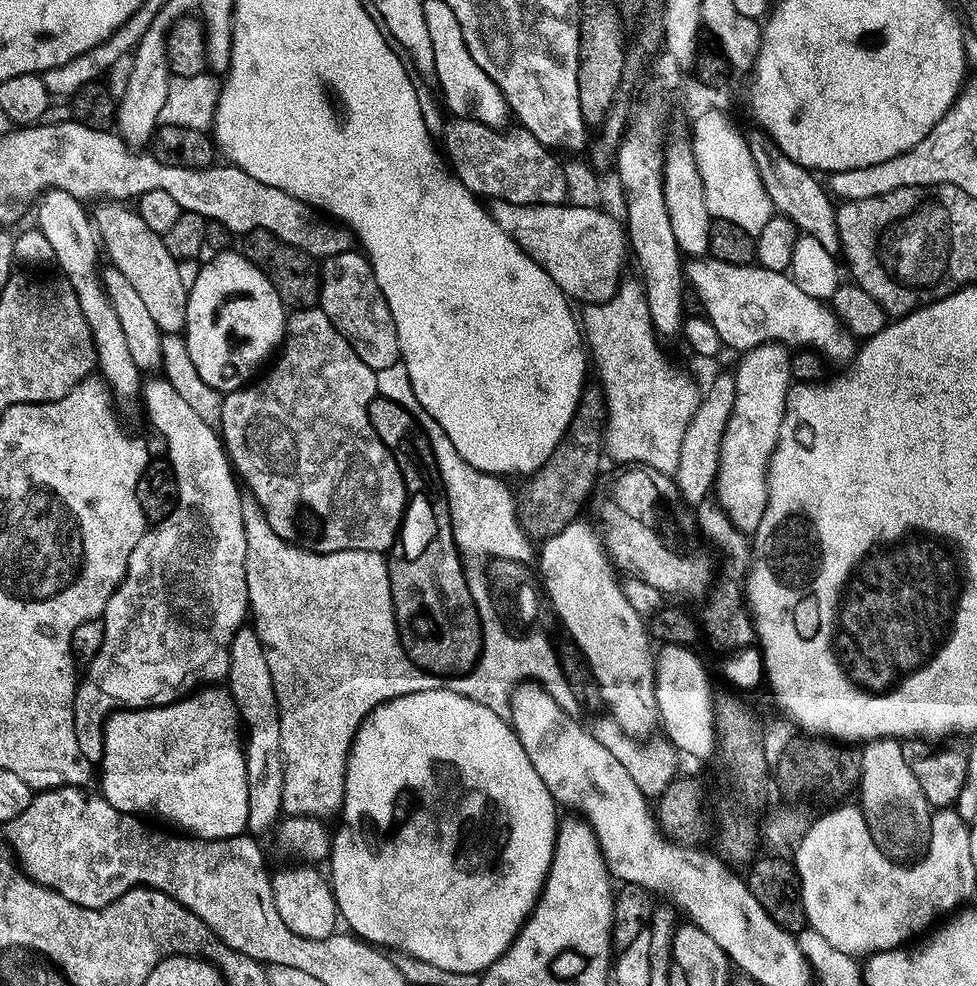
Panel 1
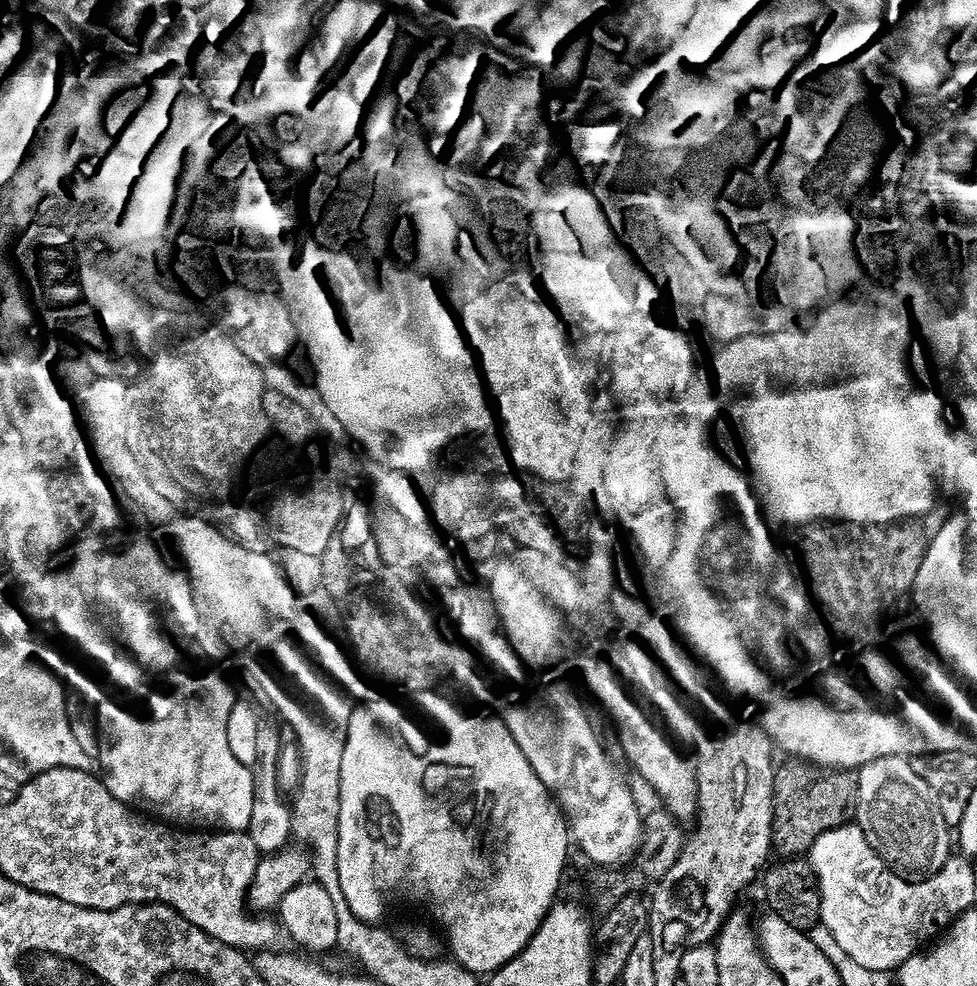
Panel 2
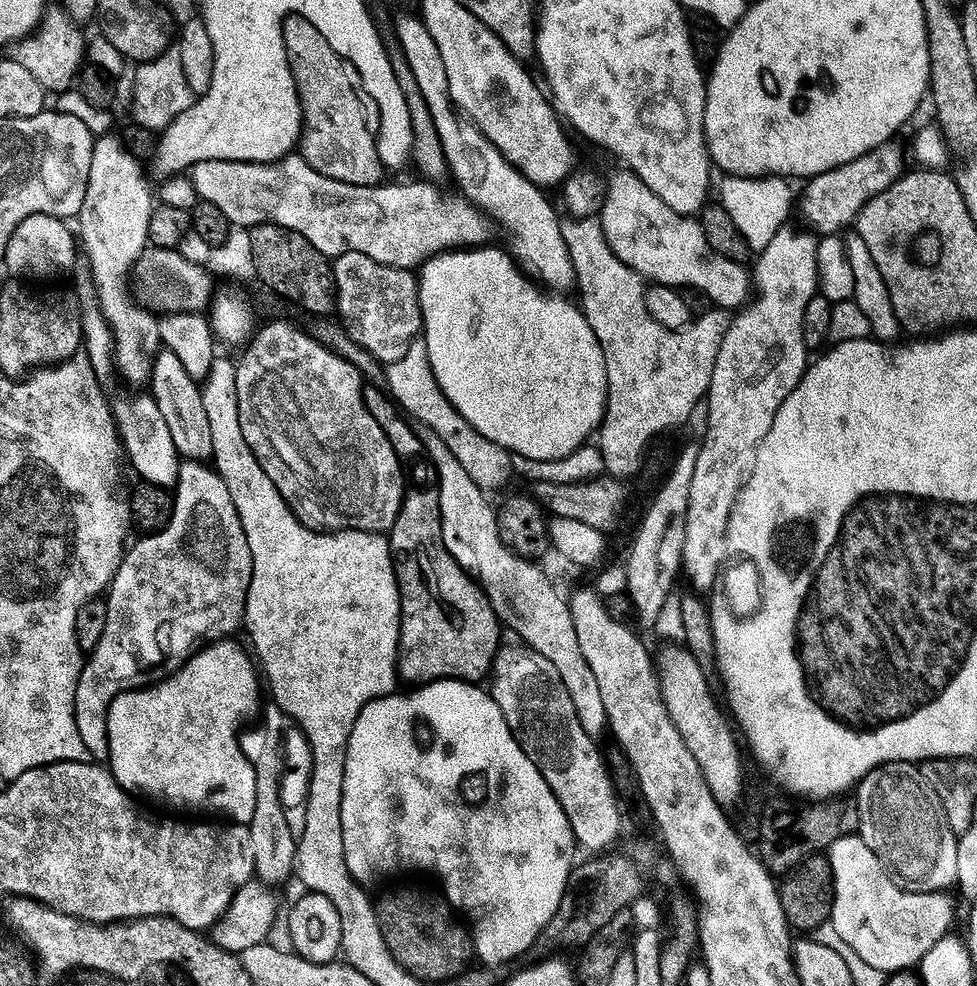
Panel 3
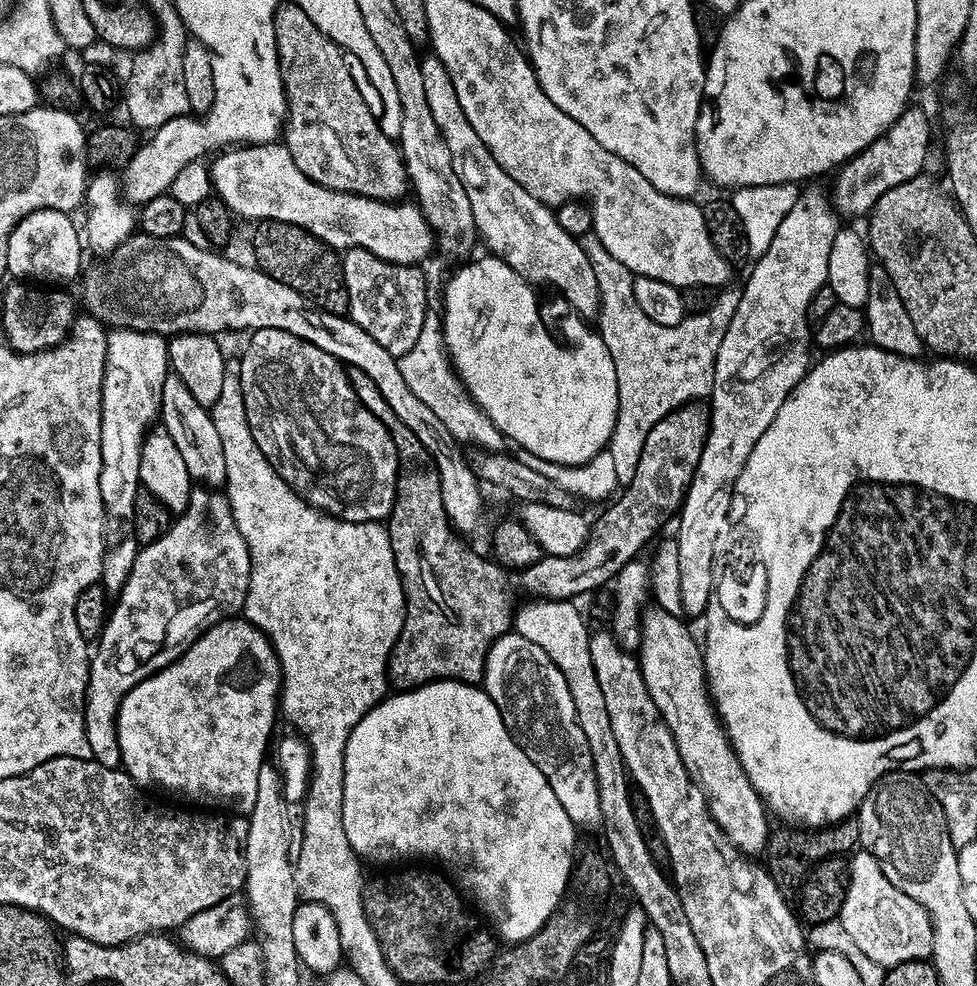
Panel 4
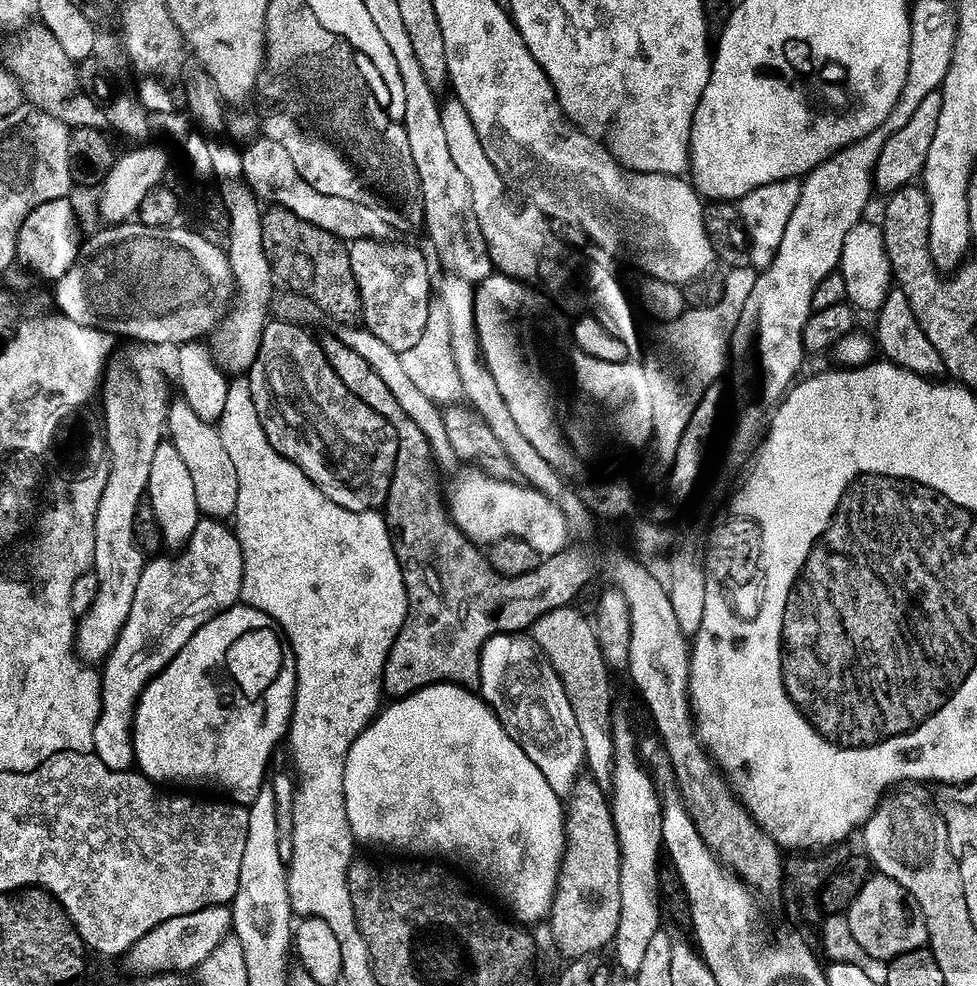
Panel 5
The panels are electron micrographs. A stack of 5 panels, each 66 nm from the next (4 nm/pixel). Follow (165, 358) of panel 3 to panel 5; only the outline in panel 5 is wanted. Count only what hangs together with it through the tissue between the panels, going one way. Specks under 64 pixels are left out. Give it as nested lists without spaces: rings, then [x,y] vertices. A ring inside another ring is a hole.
[[[177,398],[168,406],[166,432],[170,443],[176,447],[178,454],[182,454],[182,460],[190,470],[194,498],[201,513],[208,518],[231,517],[238,502],[238,470],[234,470],[234,462],[230,462],[230,454],[226,454],[226,446],[222,446],[220,428],[215,423],[198,418],[187,400]]]

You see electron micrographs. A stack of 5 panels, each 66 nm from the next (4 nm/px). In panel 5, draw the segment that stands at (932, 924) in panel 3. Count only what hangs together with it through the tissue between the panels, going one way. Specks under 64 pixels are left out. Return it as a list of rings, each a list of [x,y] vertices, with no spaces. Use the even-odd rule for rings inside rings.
[[[881,874],[869,875],[862,890],[846,910],[848,925],[862,945],[862,950],[874,958],[889,962],[907,951],[923,948],[929,943],[924,917],[904,888],[890,877]]]

